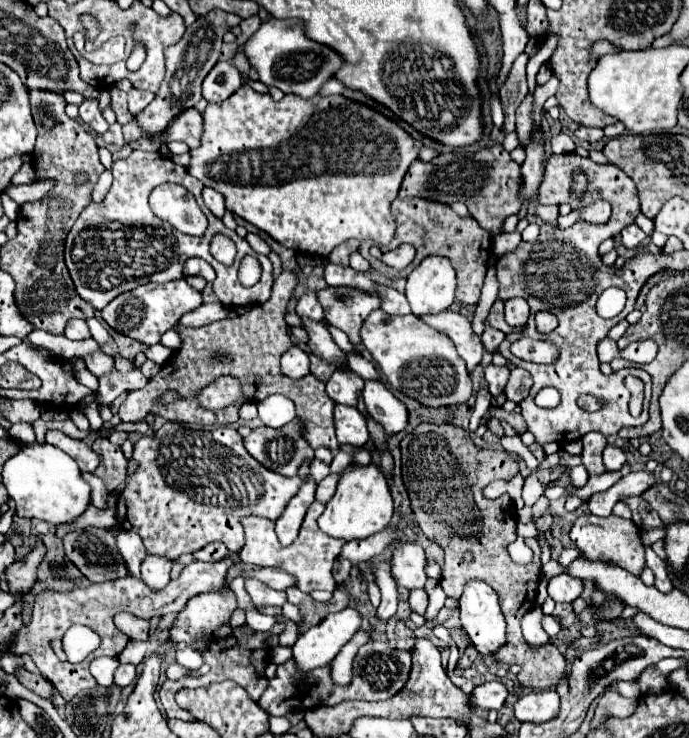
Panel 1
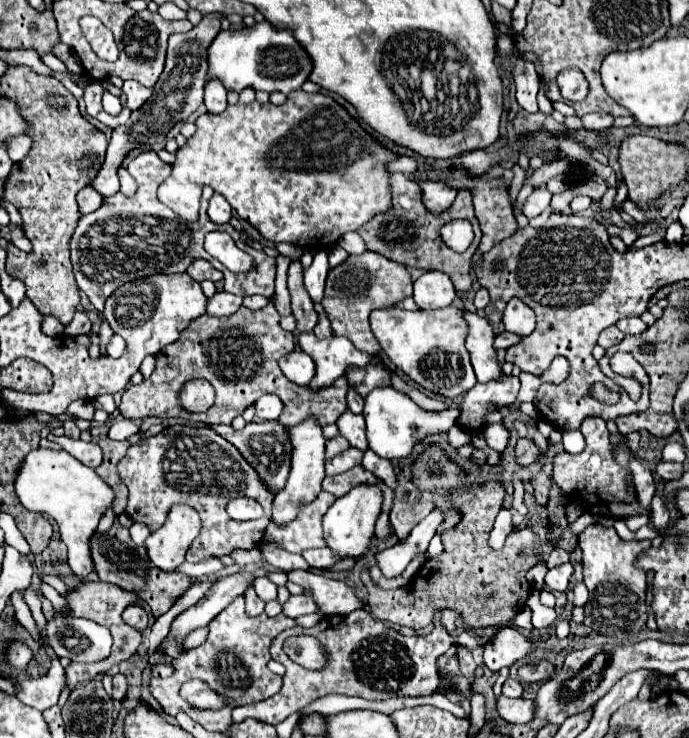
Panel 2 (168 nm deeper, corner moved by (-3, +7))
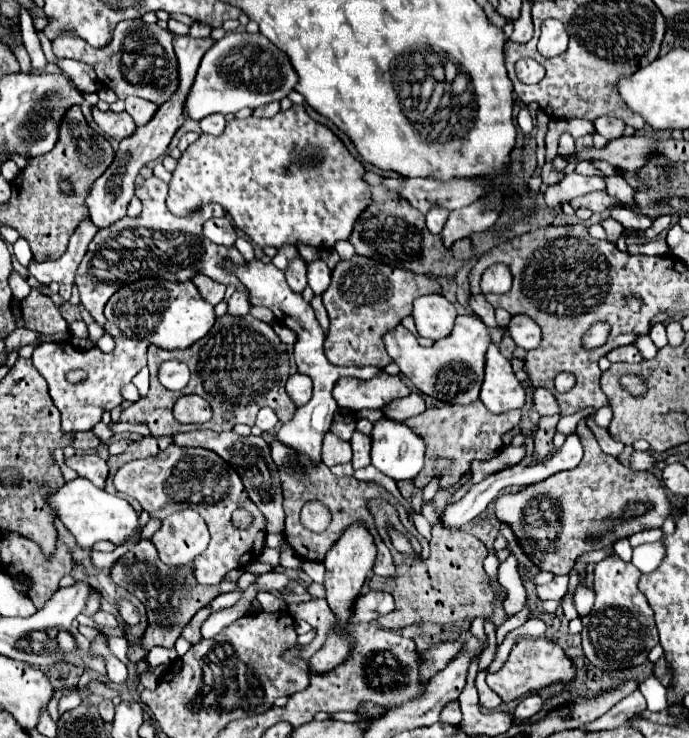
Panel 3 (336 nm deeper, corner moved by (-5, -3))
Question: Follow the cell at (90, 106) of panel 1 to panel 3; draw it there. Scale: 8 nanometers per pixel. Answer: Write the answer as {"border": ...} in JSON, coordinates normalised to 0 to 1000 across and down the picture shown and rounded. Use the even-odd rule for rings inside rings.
{"border":[[[134,146],[134,154],[136,154],[136,165],[148,173],[151,182],[157,182],[160,187],[165,187],[168,192],[177,192],[180,187],[192,184],[194,176],[197,176],[197,168],[194,163],[189,160],[186,152],[145,152],[142,146]]]}

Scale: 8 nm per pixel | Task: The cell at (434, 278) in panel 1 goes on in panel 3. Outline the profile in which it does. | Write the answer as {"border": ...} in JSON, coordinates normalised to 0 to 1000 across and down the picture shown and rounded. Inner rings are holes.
{"border":[[[618,398],[601,407],[598,431],[612,458],[639,461],[656,453],[662,417],[639,398]]]}

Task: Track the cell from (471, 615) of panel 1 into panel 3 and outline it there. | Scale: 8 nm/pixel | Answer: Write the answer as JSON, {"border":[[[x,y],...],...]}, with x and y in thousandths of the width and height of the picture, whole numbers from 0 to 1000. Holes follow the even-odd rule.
{"border":[[[784,862],[784,864],[755,864],[746,873],[729,908],[720,913],[708,913],[705,924],[714,932],[714,938],[720,938],[729,946],[729,951],[743,951],[766,938],[784,938],[810,924],[830,924],[833,919],[836,919],[836,902],[819,886],[819,881],[804,867]]]}

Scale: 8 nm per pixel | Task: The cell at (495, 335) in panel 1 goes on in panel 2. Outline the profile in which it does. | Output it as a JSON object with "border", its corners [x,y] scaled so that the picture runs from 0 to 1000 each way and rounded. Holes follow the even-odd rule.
{"border":[[[729,447],[729,450],[723,450],[720,455],[717,455],[717,472],[737,472],[737,469],[743,469],[743,466],[749,466],[755,461],[755,455],[749,455],[749,453],[740,453],[737,447]]]}

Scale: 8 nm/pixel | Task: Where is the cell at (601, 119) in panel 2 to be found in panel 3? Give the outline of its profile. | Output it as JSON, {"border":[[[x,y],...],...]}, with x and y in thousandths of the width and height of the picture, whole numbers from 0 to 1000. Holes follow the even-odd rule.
{"border":[[[871,157],[865,160],[865,179],[871,184],[877,184],[880,190],[891,190],[891,187],[900,187],[906,182],[906,165],[900,160],[891,160],[891,157]]]}

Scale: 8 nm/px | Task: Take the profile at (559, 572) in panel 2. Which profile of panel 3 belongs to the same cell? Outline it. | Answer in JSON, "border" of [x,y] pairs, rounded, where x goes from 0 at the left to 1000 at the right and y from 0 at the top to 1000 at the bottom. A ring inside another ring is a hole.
{"border":[[[804,780],[795,791],[778,794],[784,813],[816,813],[824,799],[824,780]]]}

